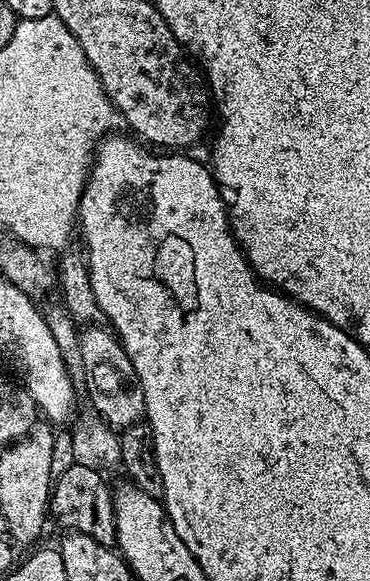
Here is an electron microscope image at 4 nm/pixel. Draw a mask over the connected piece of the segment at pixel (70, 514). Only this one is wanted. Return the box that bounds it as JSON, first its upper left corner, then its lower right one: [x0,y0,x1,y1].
[49,463,115,545]

